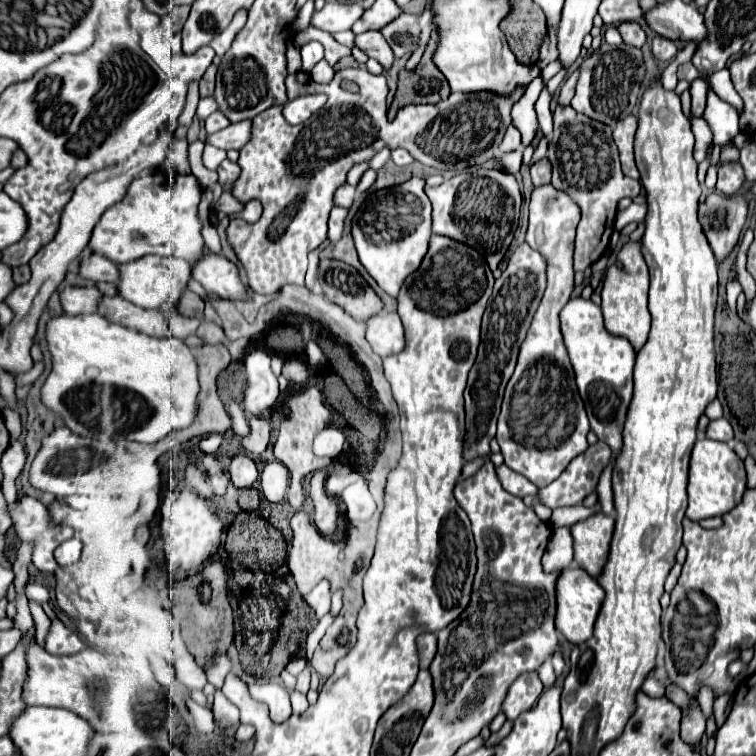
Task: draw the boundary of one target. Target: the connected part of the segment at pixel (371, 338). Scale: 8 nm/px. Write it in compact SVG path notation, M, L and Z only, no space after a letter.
M380 313L368 319L366 339L372 345L374 353L378 353L380 357L398 355L406 345L400 315L398 313Z

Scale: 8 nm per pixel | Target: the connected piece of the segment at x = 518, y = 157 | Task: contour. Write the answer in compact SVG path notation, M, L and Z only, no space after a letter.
M522 149L512 151L512 153L508 153L508 155L502 155L500 161L502 161L504 167L510 167L510 169L508 169L510 173L516 173L522 166Z

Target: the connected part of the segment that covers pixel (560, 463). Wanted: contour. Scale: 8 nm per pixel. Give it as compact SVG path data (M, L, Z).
M552 183L532 191L526 243L546 259L548 287L520 347L516 371L508 381L496 441L502 449L504 463L538 487L546 487L558 479L560 471L588 447L586 433L590 431L590 423L574 383L574 369L570 367L566 345L562 345L558 319L562 307L574 293L574 235L578 219L580 211L574 199L554 189Z

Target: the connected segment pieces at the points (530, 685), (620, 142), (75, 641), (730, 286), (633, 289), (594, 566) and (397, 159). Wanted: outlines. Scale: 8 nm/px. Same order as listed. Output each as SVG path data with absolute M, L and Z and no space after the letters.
M524 673L512 683L512 687L504 699L502 711L506 713L508 719L514 721L520 713L534 707L534 703L540 699L542 691L544 691L544 685L538 679L538 673Z
M630 115L622 121L618 121L616 127L614 127L614 133L612 133L614 143L620 151L622 171L632 179L640 179L640 171L638 171L636 161L634 161L634 135L636 135L636 129L638 129L638 117Z
M52 621L50 633L46 637L46 651L50 651L50 655L76 655L84 647L86 643L74 631L64 627L62 621Z
M733 281L728 282L726 285L726 301L730 309L733 309L733 312L737 314L736 311L736 302L739 294L743 292L743 289L739 282Z
M628 241L616 262L607 267L606 277L604 277L604 287L602 287L602 311L604 311L604 325L612 335L622 335L630 339L634 349L638 351L646 339L651 326L651 315L646 309L648 301L648 267L642 255L642 241Z
M602 511L572 525L574 537L574 561L578 567L588 571L588 575L602 575L602 567L606 565L610 553L610 541L614 535L614 517L604 515Z
M394 149L394 151L392 151L392 161L394 161L398 167L408 167L408 165L416 163L416 159L414 159L406 149Z

